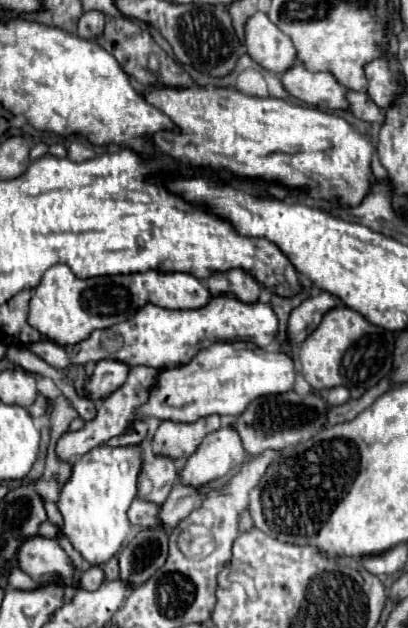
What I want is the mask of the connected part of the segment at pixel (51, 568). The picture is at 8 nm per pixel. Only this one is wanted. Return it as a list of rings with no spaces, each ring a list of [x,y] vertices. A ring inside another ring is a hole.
[[[39,535],[21,543],[21,549],[17,549],[17,565],[39,583],[61,579],[69,585],[75,575],[75,567],[59,543]]]

